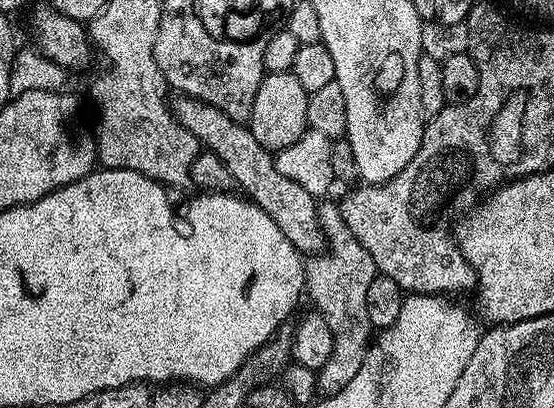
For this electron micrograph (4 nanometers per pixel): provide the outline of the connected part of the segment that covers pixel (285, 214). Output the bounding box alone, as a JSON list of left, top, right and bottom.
[172,94,323,257]

